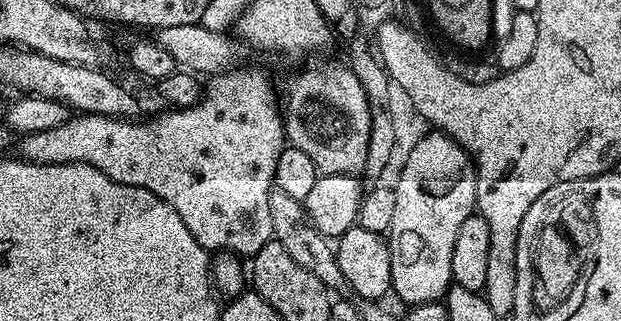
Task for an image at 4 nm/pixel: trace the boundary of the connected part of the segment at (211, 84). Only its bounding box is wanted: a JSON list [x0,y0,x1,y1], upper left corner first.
[18,69,286,256]

